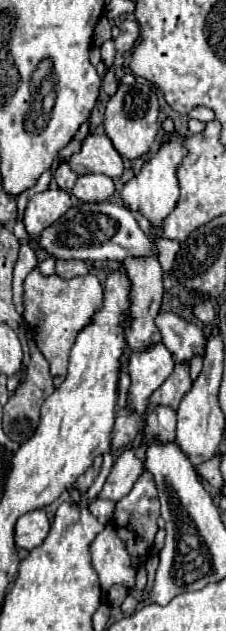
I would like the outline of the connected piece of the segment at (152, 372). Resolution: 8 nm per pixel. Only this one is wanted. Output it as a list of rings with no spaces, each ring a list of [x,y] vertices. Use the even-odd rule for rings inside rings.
[[[157,344],[149,350],[133,352],[129,358],[129,376],[131,388],[127,404],[135,412],[145,412],[147,400],[167,380],[173,370],[173,358],[163,344]]]

